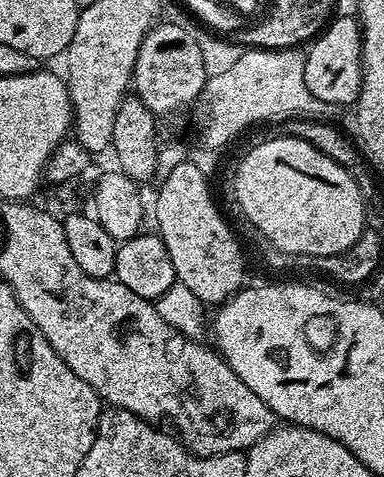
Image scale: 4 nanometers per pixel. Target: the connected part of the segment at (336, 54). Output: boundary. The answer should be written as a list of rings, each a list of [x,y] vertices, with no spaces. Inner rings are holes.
[[[332,17],[322,33],[306,47],[303,67],[305,68],[305,88],[309,88],[309,92],[313,92],[313,96],[317,96],[317,100],[321,100],[324,107],[354,107],[359,100],[361,84],[363,83],[363,32],[359,28],[358,17]]]

